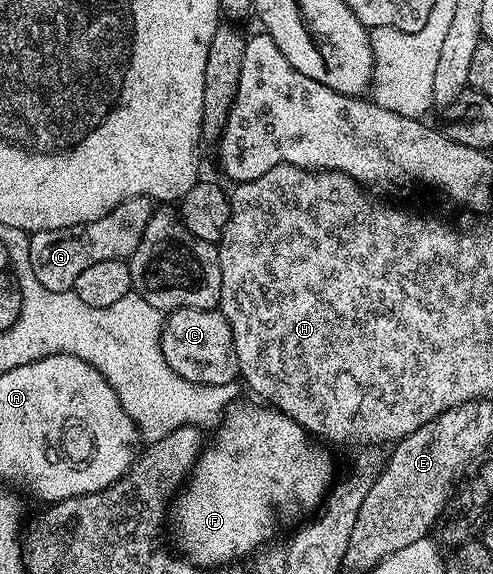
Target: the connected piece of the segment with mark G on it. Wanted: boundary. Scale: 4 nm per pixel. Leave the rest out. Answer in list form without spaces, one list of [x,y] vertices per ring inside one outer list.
[[[127,198],[118,208],[106,212],[93,222],[87,222],[81,226],[71,226],[61,230],[38,230],[30,237],[30,264],[38,284],[50,292],[62,292],[71,290],[76,285],[78,275],[86,268],[99,264],[101,260],[118,260],[119,258],[131,259],[132,253],[138,248],[142,236],[146,232],[146,224],[150,224],[154,202],[151,198]]]

